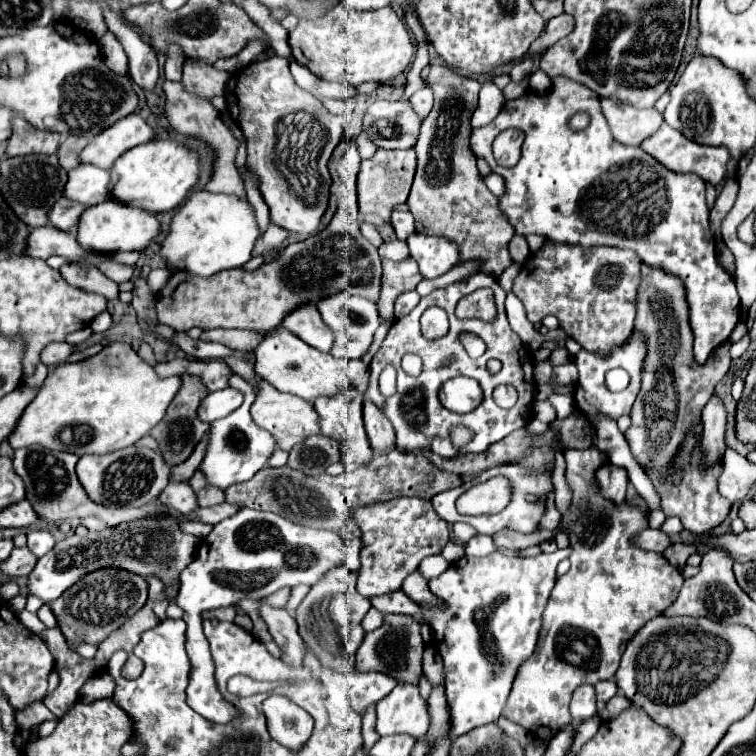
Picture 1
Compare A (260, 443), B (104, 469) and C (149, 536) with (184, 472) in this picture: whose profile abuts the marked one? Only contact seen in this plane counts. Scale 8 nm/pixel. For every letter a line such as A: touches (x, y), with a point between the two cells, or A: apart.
A: touches (204, 453)
B: touches (170, 473)
C: apart

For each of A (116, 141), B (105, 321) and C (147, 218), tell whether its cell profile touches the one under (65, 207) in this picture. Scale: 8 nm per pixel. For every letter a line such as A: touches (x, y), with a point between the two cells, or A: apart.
A: apart
B: apart
C: touches (78, 220)

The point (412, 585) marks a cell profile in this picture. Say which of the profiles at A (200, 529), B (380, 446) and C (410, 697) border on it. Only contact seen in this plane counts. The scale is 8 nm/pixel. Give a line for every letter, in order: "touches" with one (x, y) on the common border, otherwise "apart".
A: apart
B: apart
C: apart

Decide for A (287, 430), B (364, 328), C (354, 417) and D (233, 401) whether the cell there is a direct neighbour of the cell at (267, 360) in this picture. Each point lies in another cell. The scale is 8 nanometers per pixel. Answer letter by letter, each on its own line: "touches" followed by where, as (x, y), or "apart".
A: touches (282, 391)
B: touches (338, 357)
C: touches (325, 397)
D: apart

